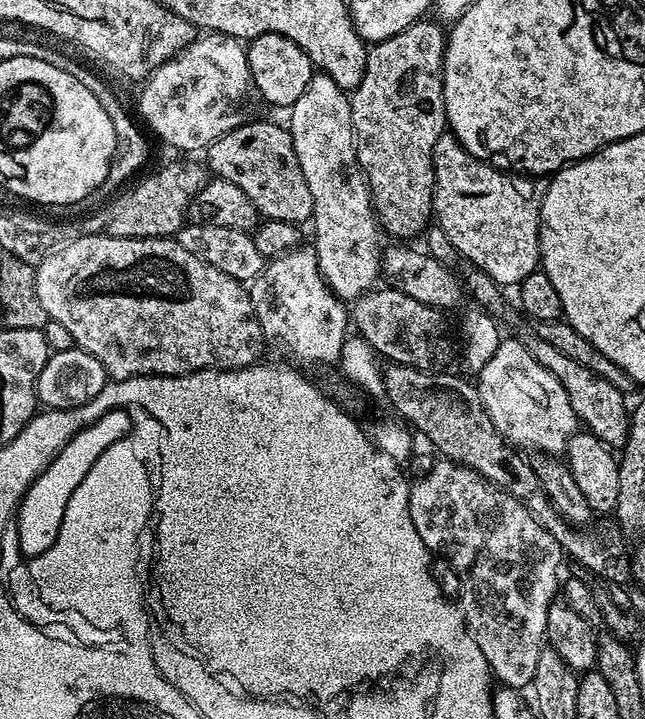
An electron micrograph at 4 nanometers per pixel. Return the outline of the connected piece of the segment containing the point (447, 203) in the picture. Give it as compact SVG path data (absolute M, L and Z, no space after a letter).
M451 134L438 138L432 165L434 220L461 257L501 286L519 286L526 274L537 271L540 264L540 200L527 196L508 177L507 171L471 156Z

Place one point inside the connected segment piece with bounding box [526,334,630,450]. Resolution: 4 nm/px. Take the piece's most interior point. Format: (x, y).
(598, 405)

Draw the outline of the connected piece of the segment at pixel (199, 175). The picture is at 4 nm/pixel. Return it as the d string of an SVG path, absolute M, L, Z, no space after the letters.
M188 158L185 164L168 164L146 177L136 186L117 193L112 202L112 221L107 235L118 238L145 240L147 237L170 238L183 227L187 217L188 204L202 188L207 179L205 167Z

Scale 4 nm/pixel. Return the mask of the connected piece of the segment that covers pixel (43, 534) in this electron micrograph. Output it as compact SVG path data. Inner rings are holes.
M113 408L111 412L102 414L102 418L95 420L90 426L86 426L83 432L74 434L70 445L72 460L76 463L73 472L64 472L63 459L57 458L42 470L40 481L29 493L28 500L25 500L23 515L21 516L21 540L24 540L24 552L44 552L48 544L54 544L58 538L58 530L62 526L62 518L66 514L66 502L70 502L70 494L82 486L82 478L90 474L90 466L114 446L123 436L132 431L132 422L128 413L122 408Z

